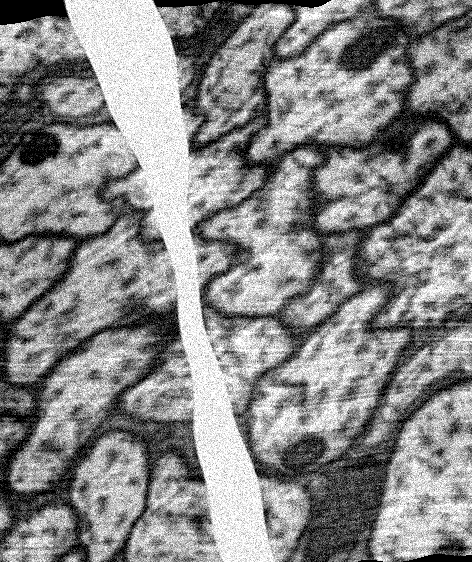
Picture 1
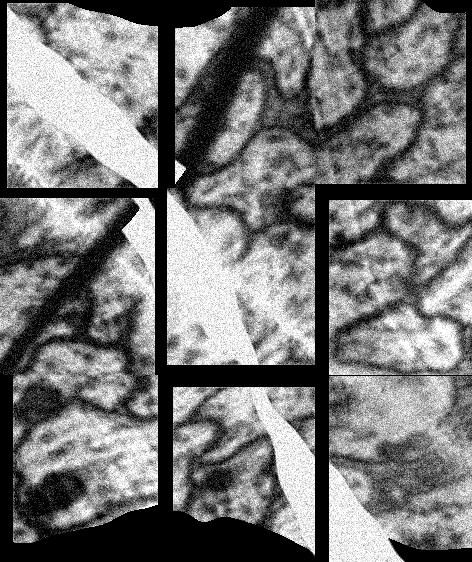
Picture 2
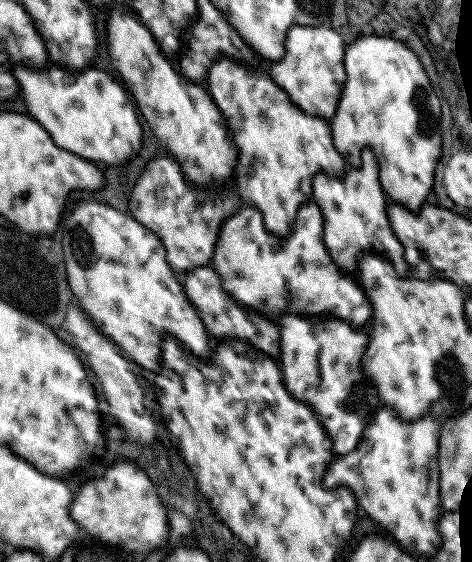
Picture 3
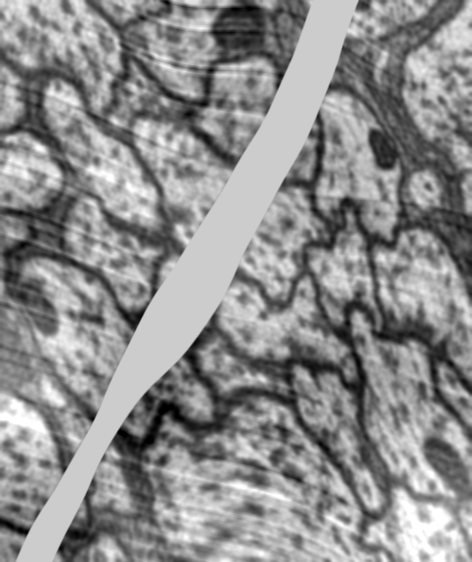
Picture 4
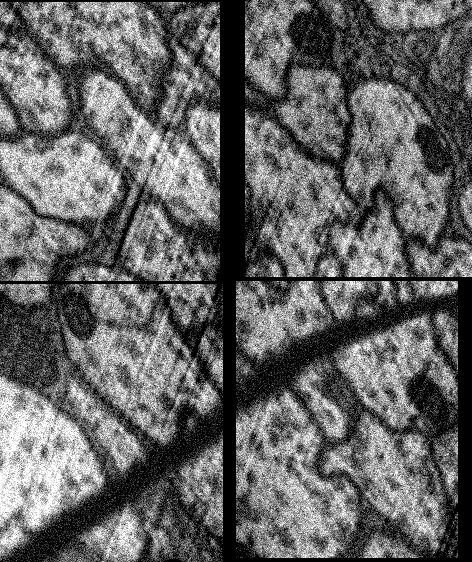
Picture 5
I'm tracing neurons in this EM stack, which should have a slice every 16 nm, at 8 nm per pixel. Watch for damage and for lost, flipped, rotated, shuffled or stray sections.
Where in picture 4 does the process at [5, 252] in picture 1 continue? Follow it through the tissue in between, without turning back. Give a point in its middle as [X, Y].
[243, 111]

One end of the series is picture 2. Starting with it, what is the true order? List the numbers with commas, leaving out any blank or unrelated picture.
2, 3, 5, 1, 4

